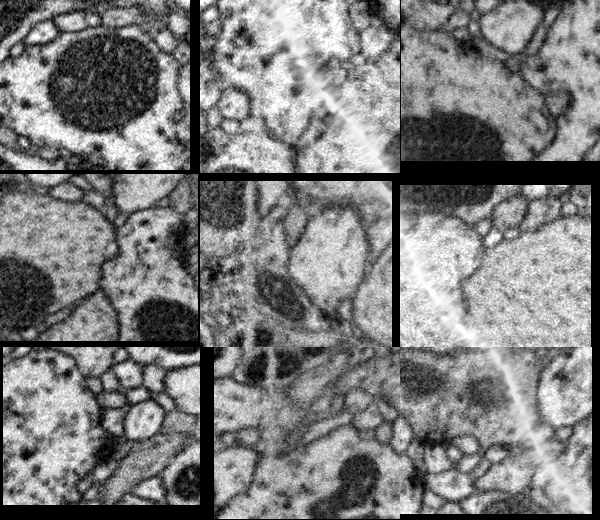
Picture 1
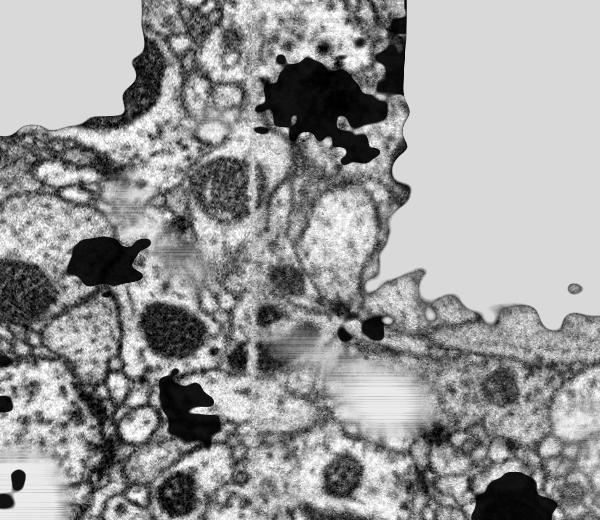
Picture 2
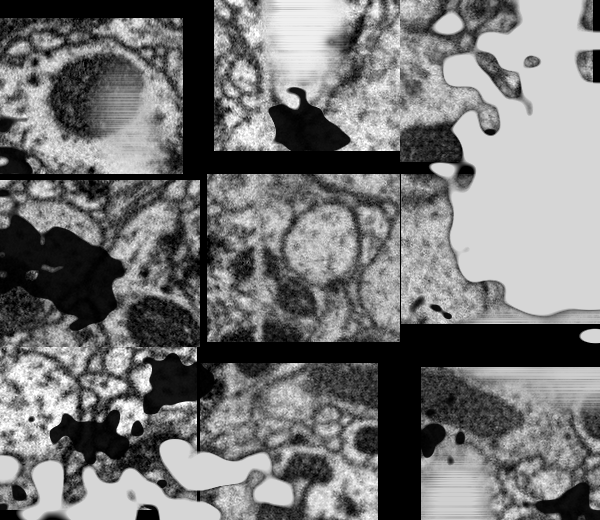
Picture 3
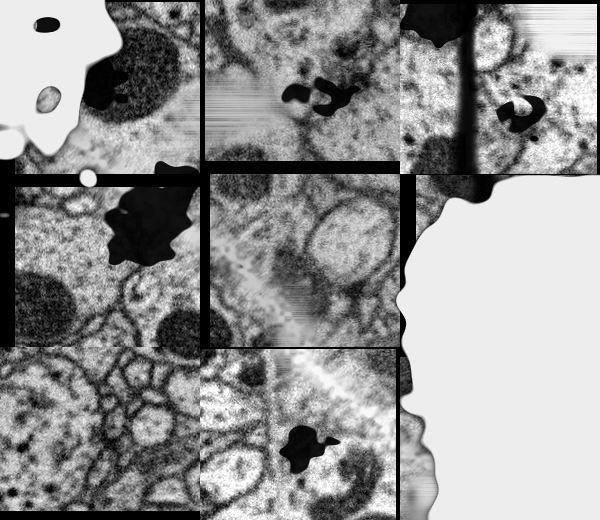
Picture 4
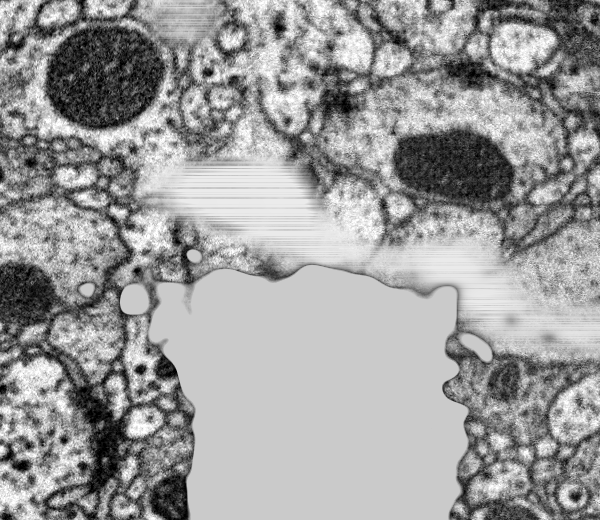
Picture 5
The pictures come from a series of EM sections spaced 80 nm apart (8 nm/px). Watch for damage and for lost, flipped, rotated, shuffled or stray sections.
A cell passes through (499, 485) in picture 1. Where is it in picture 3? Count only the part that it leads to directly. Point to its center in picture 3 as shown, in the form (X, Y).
(551, 483)

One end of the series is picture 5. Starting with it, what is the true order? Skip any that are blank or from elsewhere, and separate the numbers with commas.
5, 2, 1, 4, 3

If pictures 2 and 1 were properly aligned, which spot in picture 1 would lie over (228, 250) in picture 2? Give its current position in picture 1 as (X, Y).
(225, 265)

